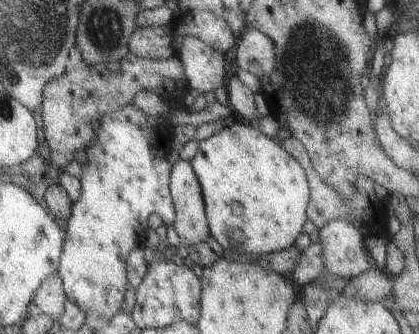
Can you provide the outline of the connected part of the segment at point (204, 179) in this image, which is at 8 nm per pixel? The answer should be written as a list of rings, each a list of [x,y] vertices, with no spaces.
[[[234,118],[229,120],[227,124],[219,132],[215,132],[214,135],[209,136],[209,138],[198,142],[197,152],[188,161],[191,170],[198,179],[198,184],[200,186],[200,192],[202,194],[202,201],[204,204],[204,215],[207,221],[207,226],[209,229],[209,234],[212,236],[217,244],[225,250],[238,251],[239,253],[250,253],[254,255],[266,255],[272,252],[279,252],[280,250],[285,250],[289,246],[293,245],[295,238],[301,234],[301,226],[303,226],[305,220],[306,206],[309,200],[309,186],[306,179],[306,174],[303,168],[297,160],[295,160],[287,151],[283,150],[279,146],[278,141],[274,141],[272,137],[267,137],[257,130],[255,124],[250,124]]]

